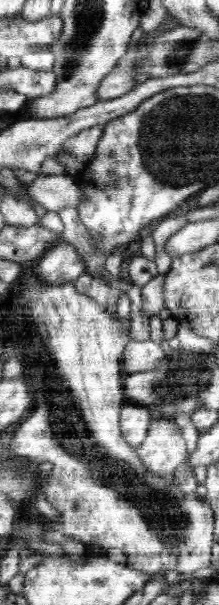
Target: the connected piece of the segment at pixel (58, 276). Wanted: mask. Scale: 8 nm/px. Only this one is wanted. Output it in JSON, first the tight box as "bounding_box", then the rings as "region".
{"bounding_box":[35,238,84,286],"region":[[[61,238],[59,244],[51,246],[35,268],[36,278],[49,286],[61,286],[75,281],[84,272],[84,262],[78,250]]]}

